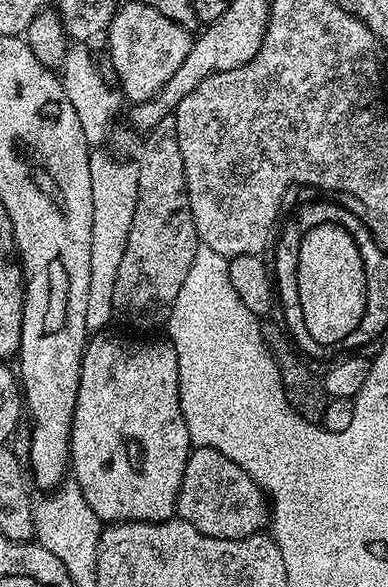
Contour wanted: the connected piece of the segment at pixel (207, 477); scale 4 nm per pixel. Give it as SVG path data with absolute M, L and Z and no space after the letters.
M196 447L188 454L182 487L178 491L175 516L218 539L246 539L261 532L270 521L270 502L264 492L222 451L210 447Z

